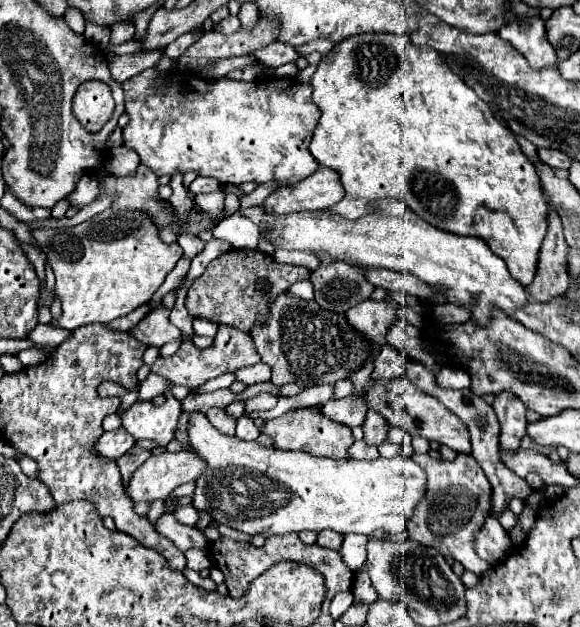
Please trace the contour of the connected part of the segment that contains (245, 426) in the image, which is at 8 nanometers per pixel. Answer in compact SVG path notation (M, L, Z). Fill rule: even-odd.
M246 415L237 419L236 436L245 441L254 441L260 435L260 429L254 425L254 421Z

